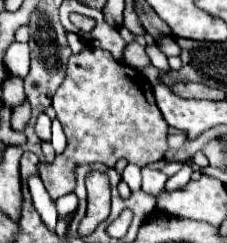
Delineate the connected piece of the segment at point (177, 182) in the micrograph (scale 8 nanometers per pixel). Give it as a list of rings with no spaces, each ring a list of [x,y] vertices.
[[[184,162],[184,164],[182,164],[182,170],[180,170],[176,176],[172,176],[172,178],[166,182],[166,188],[168,188],[168,190],[174,190],[174,188],[182,188],[184,184],[188,184],[190,176],[192,176],[192,166]]]

